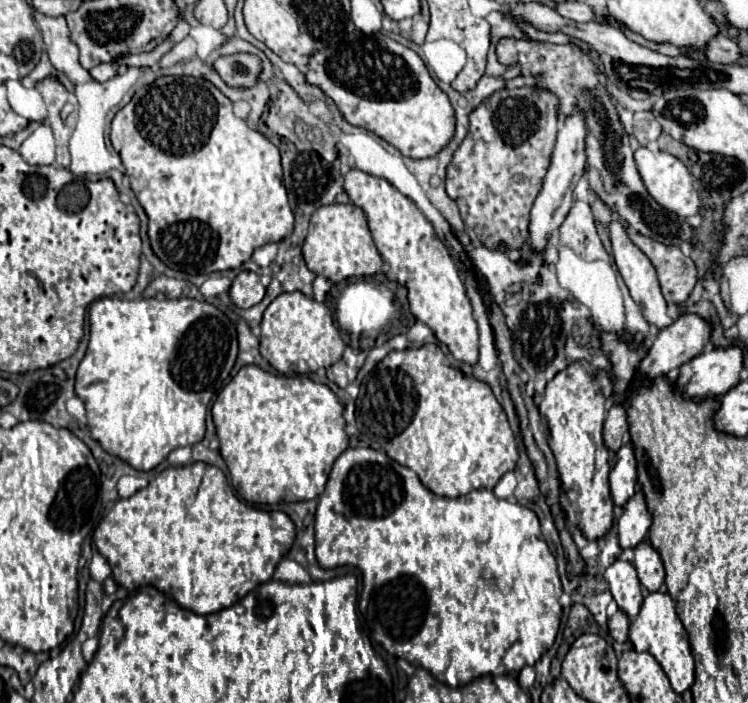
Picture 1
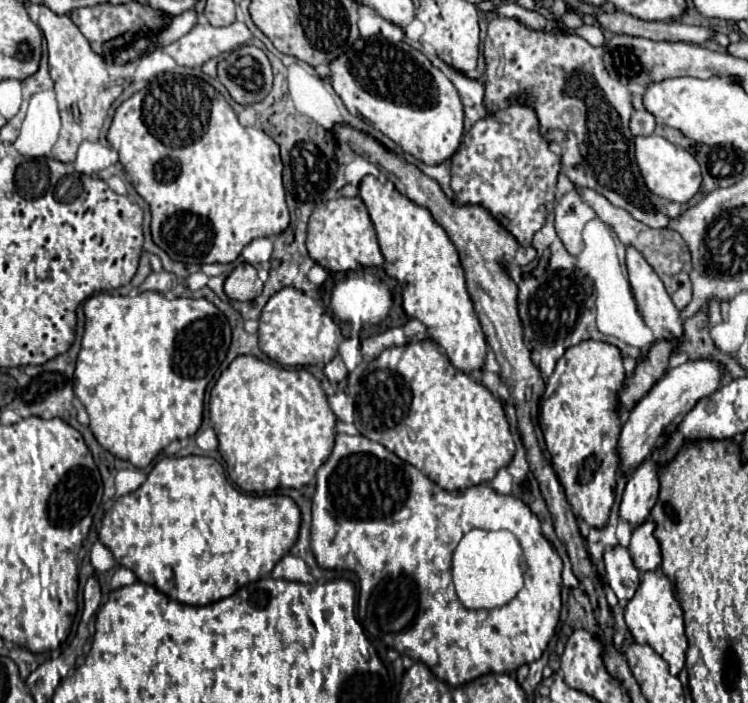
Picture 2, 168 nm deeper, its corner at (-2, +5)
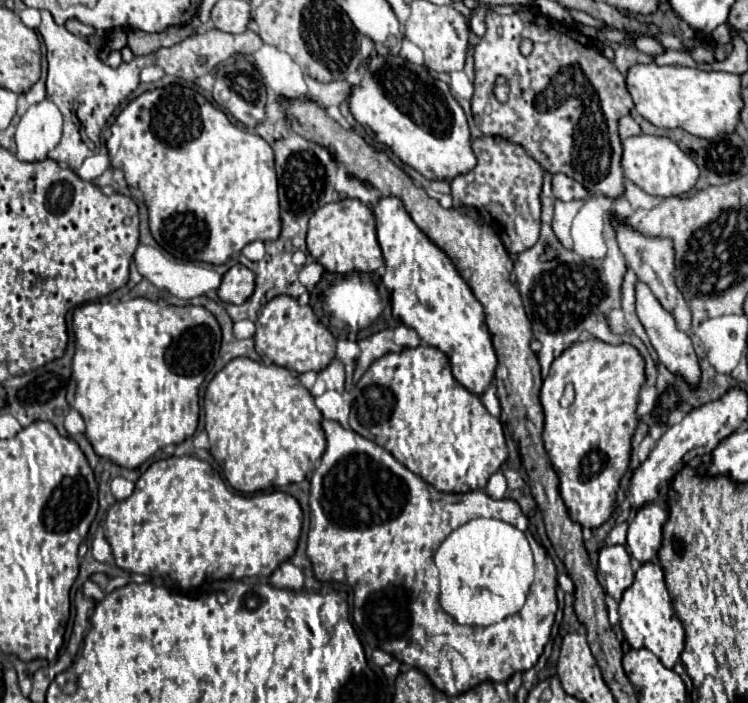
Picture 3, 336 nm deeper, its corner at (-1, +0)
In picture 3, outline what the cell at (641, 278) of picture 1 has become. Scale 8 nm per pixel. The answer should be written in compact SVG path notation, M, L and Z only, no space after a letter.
M640 280L636 282L636 312L638 312L638 318L640 318L642 326L646 328L646 334L650 338L652 348L658 354L658 360L670 372L680 374L688 384L696 384L700 380L700 366L698 366L698 358L696 358L696 352L692 348L690 336L676 326L674 316L668 310L664 310L664 306L658 302L658 298L652 294L652 290Z

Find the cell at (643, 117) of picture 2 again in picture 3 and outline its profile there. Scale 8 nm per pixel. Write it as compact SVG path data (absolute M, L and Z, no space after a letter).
M624 116L624 118L620 120L620 138L626 140L626 138L630 138L630 136L638 136L638 134L642 134L640 124L638 124L632 116Z

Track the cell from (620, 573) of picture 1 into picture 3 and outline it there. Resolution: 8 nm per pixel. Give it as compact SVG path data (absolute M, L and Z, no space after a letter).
M604 546L598 558L600 582L616 602L634 582L634 570L630 566L630 554L624 546Z

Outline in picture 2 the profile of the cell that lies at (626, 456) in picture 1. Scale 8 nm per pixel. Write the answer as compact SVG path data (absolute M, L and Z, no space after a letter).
M687 361L671 369L663 379L659 379L651 387L651 391L633 407L627 423L621 429L619 455L623 471L631 473L633 469L637 469L643 463L643 459L653 453L653 449L659 445L661 437L671 429L671 425L677 425L677 421L683 419L701 397L707 397L713 391L717 391L721 377L723 367L715 361Z

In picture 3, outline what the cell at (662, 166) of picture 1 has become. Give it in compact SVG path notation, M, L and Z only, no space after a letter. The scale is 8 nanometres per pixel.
M640 134L640 136L632 136L624 140L622 164L624 164L624 174L628 180L632 180L644 192L652 196L662 196L662 198L690 192L700 178L700 170L696 162L688 154L684 154L670 138L662 138L662 136Z

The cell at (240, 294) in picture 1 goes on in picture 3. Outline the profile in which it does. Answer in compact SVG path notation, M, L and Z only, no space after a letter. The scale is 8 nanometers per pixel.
M242 264L232 266L224 278L222 284L218 288L218 296L222 302L230 302L230 304L244 304L252 292L254 292L254 272L248 270Z

